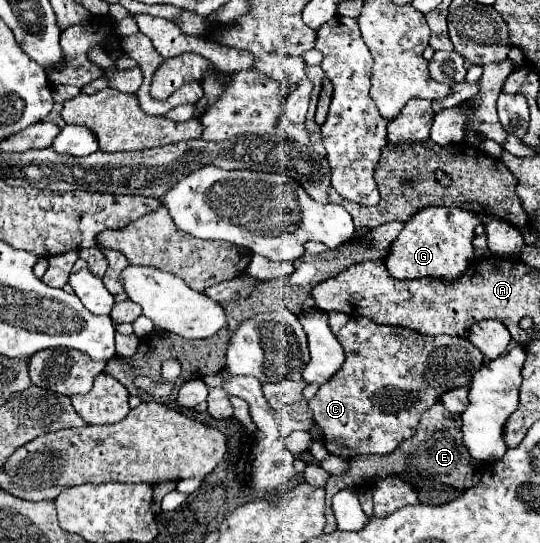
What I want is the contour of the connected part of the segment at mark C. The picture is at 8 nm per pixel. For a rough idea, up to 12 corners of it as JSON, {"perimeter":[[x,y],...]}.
{"perimeter":[[351,318],[309,400],[325,448],[389,454],[485,356]]}

